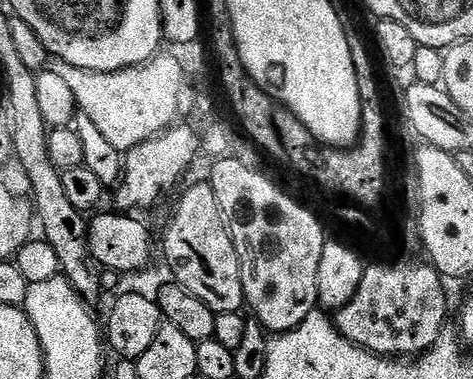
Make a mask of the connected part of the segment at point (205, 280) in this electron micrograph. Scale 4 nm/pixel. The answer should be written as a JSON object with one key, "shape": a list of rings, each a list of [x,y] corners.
{"shape":[[[209,181],[190,184],[186,188],[162,242],[166,262],[174,273],[171,274],[173,281],[181,283],[193,295],[204,300],[204,304],[208,304],[215,314],[240,312],[245,307],[240,260],[232,244],[226,217],[216,200],[216,192],[212,192]]]}

